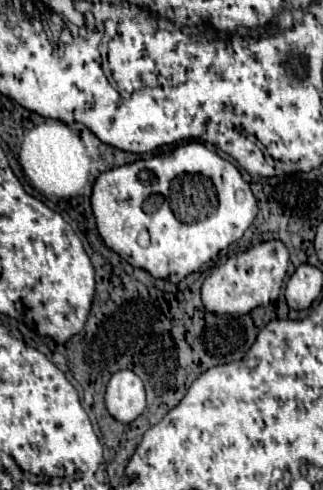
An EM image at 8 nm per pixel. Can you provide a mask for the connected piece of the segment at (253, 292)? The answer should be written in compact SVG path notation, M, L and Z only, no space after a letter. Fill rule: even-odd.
M280 240L262 242L242 254L228 258L218 270L214 270L202 284L202 304L210 314L248 314L258 306L274 302L280 294L282 282L286 278L290 254Z

